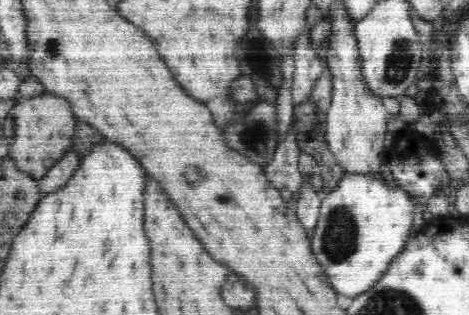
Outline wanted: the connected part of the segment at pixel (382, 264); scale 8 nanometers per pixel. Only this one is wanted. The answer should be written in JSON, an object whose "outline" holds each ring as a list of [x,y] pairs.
{"outline":[[[361,173],[344,174],[335,190],[324,196],[319,220],[310,236],[313,256],[324,267],[328,283],[348,297],[369,290],[405,248],[417,206],[399,186],[390,186],[386,181]]]}

